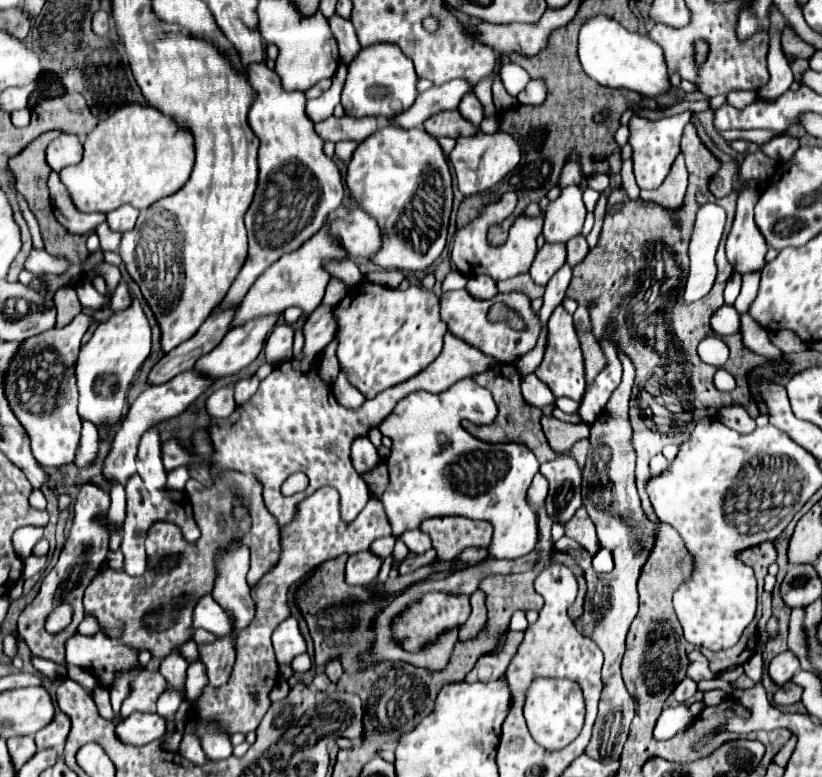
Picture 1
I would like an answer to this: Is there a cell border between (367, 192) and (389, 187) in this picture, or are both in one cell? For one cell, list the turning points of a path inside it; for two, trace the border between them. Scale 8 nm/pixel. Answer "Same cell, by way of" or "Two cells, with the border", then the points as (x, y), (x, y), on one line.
Same cell, by way of (379, 192)

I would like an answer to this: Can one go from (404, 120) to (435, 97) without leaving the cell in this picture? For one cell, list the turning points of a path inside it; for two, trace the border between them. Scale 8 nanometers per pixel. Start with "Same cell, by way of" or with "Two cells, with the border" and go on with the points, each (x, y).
Same cell, by way of (422, 108)

